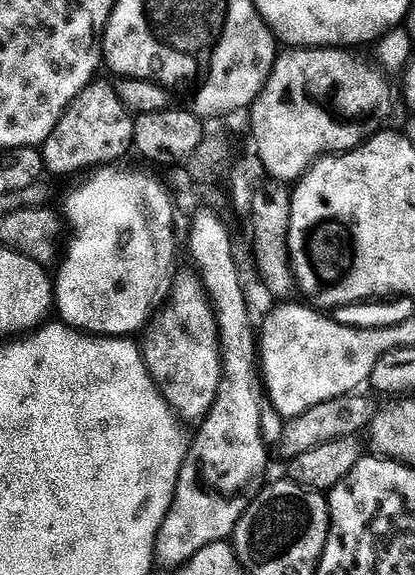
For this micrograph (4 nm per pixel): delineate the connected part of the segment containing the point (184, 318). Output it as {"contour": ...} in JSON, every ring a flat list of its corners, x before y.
{"contour":[[205,298,182,299,171,311,164,311,157,316,158,324,156,319,154,332,146,339,146,347,144,343,146,368,175,416,197,424,212,409,222,380,222,342,218,339,218,321,214,317,214,308]]}

